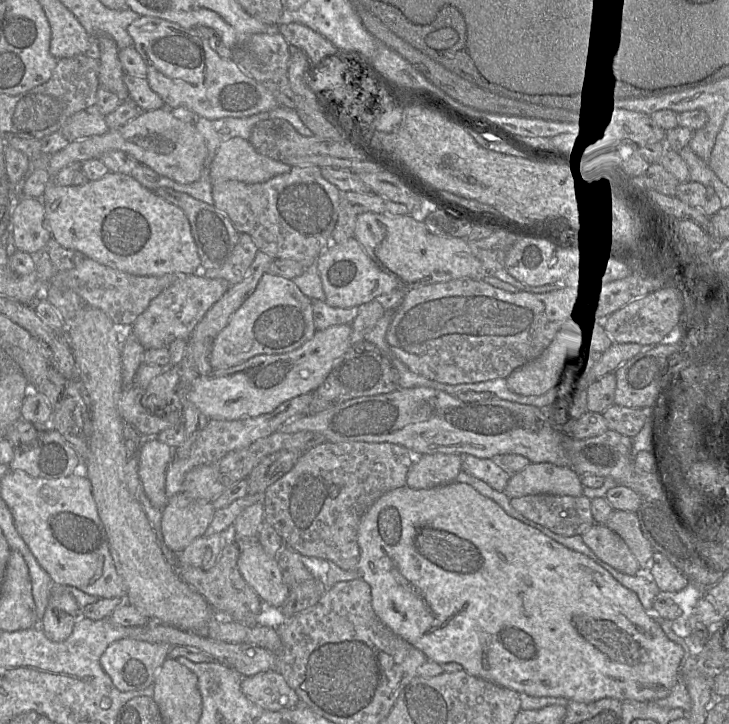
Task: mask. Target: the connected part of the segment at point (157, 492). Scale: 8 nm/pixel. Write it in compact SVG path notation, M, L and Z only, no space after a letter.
M157 437L143 440L138 451L138 475L150 501L160 510L169 498L165 491L166 473L174 459L174 449Z

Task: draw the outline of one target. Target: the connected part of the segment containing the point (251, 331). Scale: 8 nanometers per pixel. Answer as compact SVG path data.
M265 273L255 291L214 339L208 360L213 369L226 369L257 355L284 354L301 347L316 331L311 300L292 280Z

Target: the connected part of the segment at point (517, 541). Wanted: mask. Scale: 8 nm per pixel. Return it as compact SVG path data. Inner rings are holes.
M453 481L437 487L419 490L404 486L386 493L380 497L362 516L358 526L358 545L360 548L358 571L360 573L360 577L370 586L372 607L374 612L378 618L391 629L393 633L421 651L426 656L427 660L439 663L440 665L446 663L458 663L469 675L487 680L499 686L514 690L518 693L525 693L534 697L560 697L565 698L568 701L585 703L597 701L602 698L615 698L621 702L624 700L635 700L641 702L656 701L668 696L679 680L679 674L681 674L681 662L684 657L684 650L679 644L671 641L666 636L661 626L654 618L656 617L655 611L650 610L647 612L641 604L636 593L624 587L606 569L601 567L588 556L567 548L566 546L546 536L539 530L509 516L495 501L482 495L469 484Z

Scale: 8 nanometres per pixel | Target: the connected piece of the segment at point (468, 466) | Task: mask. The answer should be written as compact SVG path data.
M470 454L462 455L462 469L497 491L504 491L511 477L491 458L479 458Z

